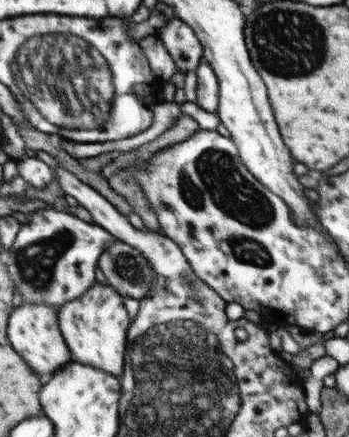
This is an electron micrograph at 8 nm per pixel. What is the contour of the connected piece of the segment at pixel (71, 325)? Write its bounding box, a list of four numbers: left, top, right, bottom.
[62,283,130,377]

